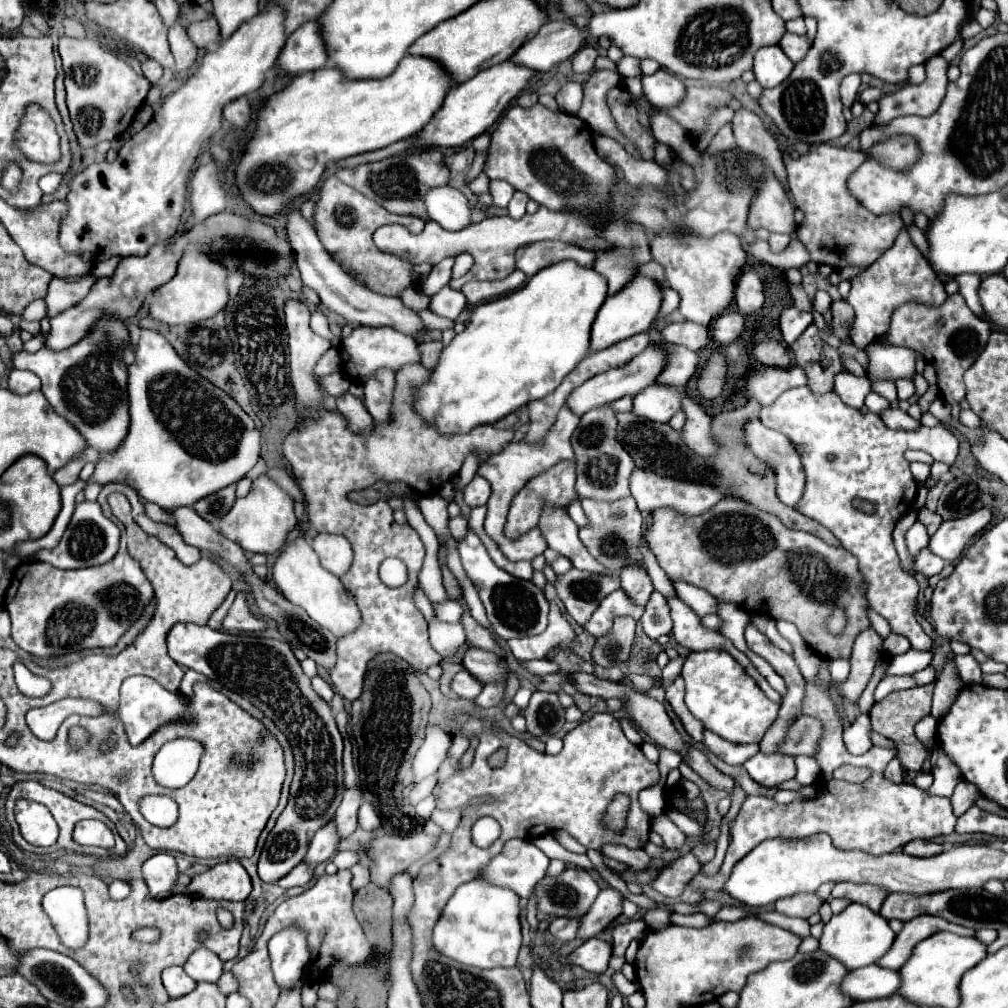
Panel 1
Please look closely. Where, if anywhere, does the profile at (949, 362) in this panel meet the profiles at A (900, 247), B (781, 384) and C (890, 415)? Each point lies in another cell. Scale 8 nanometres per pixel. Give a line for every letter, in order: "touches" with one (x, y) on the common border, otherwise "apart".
A: touches (910, 303)
B: apart
C: apart

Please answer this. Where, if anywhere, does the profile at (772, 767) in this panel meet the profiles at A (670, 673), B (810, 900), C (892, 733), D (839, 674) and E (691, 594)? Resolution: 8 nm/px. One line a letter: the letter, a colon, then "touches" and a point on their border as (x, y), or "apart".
A: apart
B: apart
C: apart
D: apart
E: apart

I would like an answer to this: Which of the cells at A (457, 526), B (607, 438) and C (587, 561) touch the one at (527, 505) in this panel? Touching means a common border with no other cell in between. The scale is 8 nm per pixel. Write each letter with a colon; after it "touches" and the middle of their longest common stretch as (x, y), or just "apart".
A: apart
B: touches (574, 481)
C: touches (550, 505)

